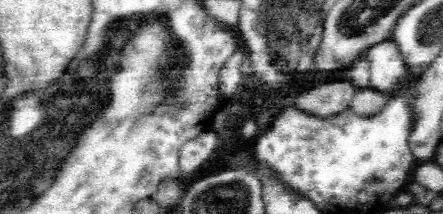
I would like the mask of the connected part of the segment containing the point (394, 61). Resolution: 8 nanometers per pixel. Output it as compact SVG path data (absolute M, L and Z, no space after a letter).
M391 39L368 48L363 58L369 65L369 88L385 94L398 90L398 85L408 71L400 49Z

